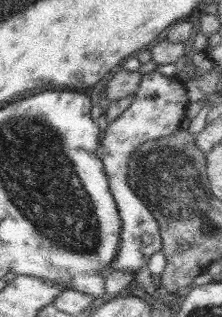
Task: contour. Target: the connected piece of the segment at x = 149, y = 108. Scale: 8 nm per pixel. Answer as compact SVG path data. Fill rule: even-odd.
M154 70L142 75L138 91L132 96L132 103L114 121L108 123L105 136L100 142L99 155L103 161L110 192L118 209L120 223L122 223L120 246L118 246L116 258L110 264L110 271L122 270L136 273L140 268L148 265L154 253L162 251L162 244L156 219L128 185L130 154L147 141L175 134L186 116L191 101L182 80L176 75L164 76ZM144 233L152 237L152 243L142 242L140 237Z

